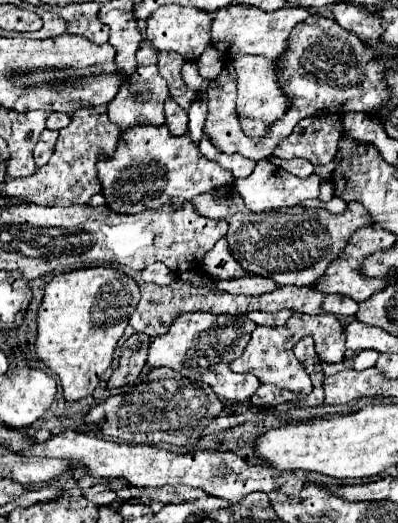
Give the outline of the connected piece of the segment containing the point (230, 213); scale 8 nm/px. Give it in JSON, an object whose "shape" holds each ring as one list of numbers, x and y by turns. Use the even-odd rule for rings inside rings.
{"shape":[[233,185,199,195,193,199,193,205,205,217,227,219,227,241,239,265,253,275,273,279,277,285,317,283,329,263,339,257,339,253,343,253,349,237,357,229,373,225,369,211,357,201,347,203,347,209,343,213,303,207,283,207,269,213,251,213,243,205,243,199]]}

